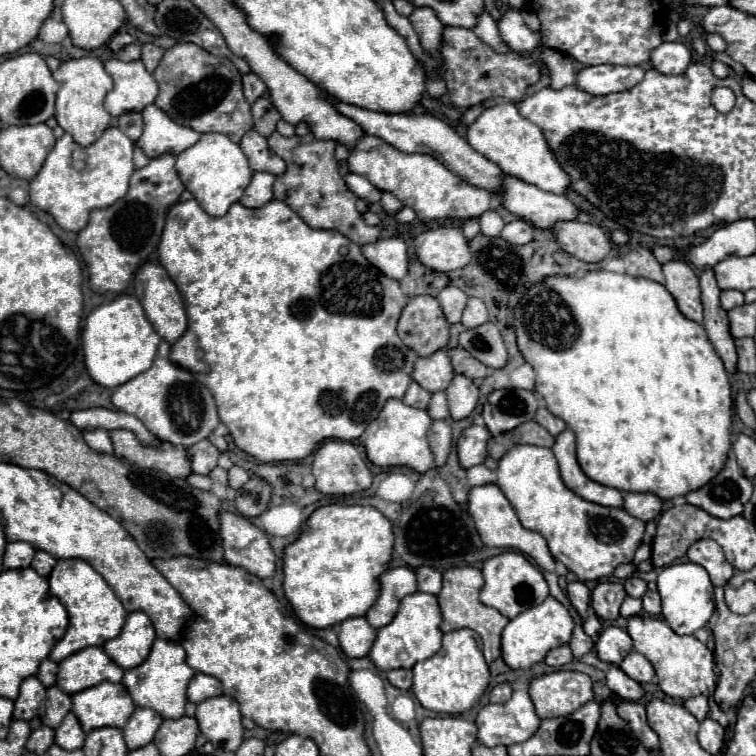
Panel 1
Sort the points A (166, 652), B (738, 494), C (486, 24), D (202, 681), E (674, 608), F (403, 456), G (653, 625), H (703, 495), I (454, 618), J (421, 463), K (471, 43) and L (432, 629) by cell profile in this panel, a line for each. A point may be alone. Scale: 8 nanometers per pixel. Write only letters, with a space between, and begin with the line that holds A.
A
B H
C
D
E
F J
G
I
K
L

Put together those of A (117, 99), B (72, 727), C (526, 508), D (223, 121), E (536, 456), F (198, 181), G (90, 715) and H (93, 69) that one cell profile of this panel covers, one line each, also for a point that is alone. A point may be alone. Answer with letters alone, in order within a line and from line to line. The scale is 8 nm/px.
A
B
C E
D
F
G
H

